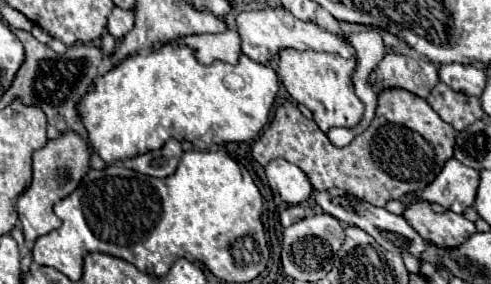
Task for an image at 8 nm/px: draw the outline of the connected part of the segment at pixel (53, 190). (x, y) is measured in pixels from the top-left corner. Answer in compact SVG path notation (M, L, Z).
M65 132L57 140L49 140L43 148L39 148L33 154L33 182L19 196L17 202L25 240L33 242L39 236L45 236L61 226L61 220L53 212L53 204L67 196L69 192L73 192L87 170L89 170L89 150L85 140L75 132Z

